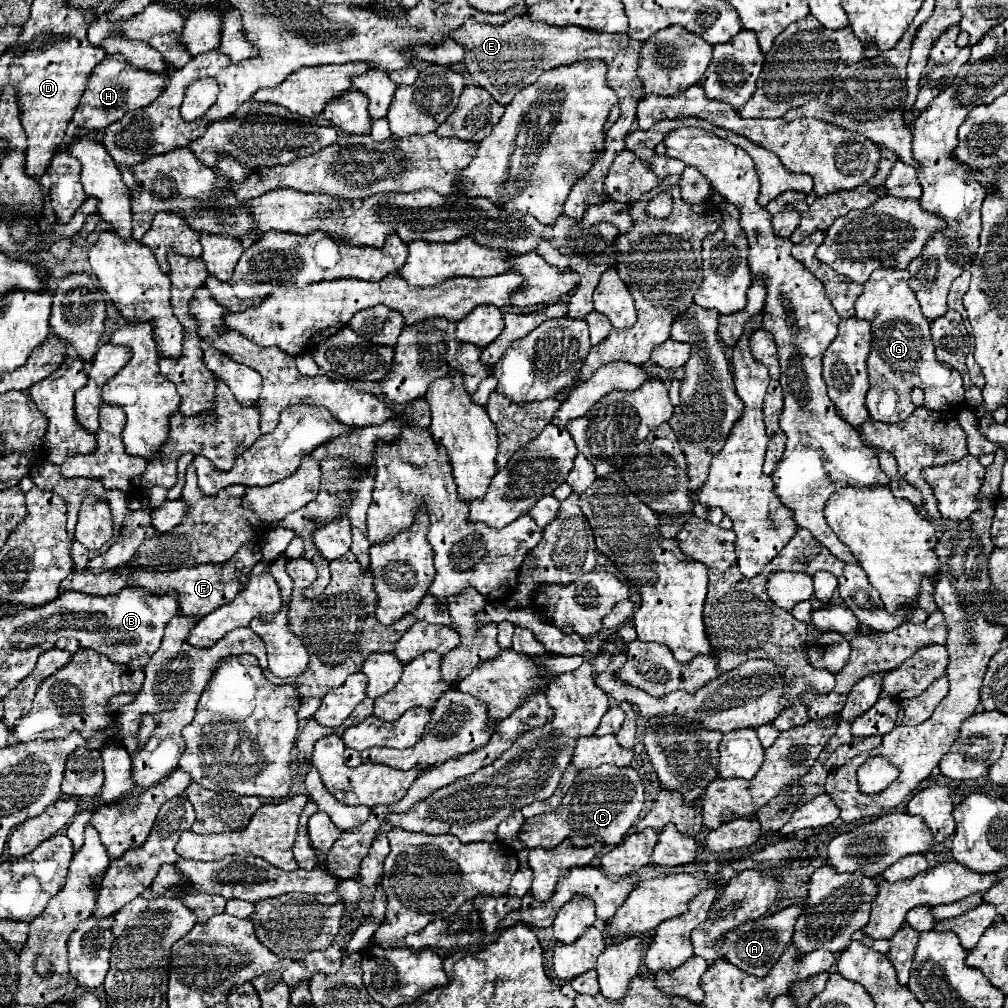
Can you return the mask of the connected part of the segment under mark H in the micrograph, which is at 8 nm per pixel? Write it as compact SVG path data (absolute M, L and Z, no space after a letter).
M106 57L88 79L88 87L80 99L80 109L74 113L74 123L78 127L100 131L106 129L116 119L122 119L128 111L146 107L152 103L160 91L166 87L168 79L160 79L160 75L148 75L148 71L140 71L138 67L128 67L128 61L124 57Z

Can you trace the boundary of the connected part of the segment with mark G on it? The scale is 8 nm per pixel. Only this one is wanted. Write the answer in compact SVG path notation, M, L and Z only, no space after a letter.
M878 269L864 283L864 291L856 301L856 315L866 315L866 321L872 323L872 347L866 359L870 375L866 409L872 419L884 423L900 423L912 415L916 405L910 399L910 391L914 387L924 391L922 407L956 411L964 405L962 375L936 361L928 321L920 311L908 279L908 271Z

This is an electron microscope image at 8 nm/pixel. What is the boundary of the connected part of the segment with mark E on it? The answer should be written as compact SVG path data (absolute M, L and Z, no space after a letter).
M526 15L510 19L504 25L490 25L490 23L480 23L480 21L468 19L462 23L462 27L452 31L450 37L466 49L464 65L470 71L470 83L484 87L500 105L508 105L520 89L536 83L538 77L548 69L556 69L560 65L572 65L574 61L582 61L582 59L600 59L606 63L608 87L612 87L616 91L622 115L606 131L604 155L600 155L598 163L590 169L590 173L572 187L572 191L564 203L564 213L570 219L580 221L584 217L584 211L588 209L588 205L598 205L598 203L610 201L610 197L604 191L604 179L614 161L614 155L624 151L626 135L632 133L632 125L636 119L636 105L644 97L644 87L636 75L636 67L638 67L638 59L640 59L638 53L640 53L642 43L634 41L626 33L620 33L620 35L606 33L604 35L604 33L594 33L594 31L586 31L580 27L552 27L548 23L534 23Z

